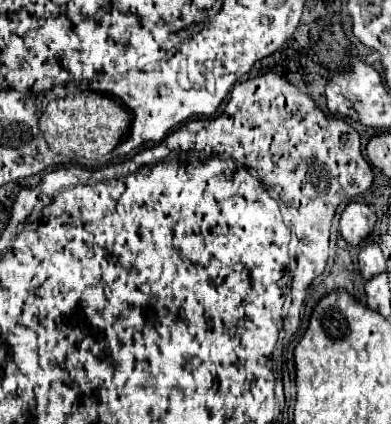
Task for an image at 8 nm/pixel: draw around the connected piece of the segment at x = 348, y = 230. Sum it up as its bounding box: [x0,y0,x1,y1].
[341,201,375,247]

